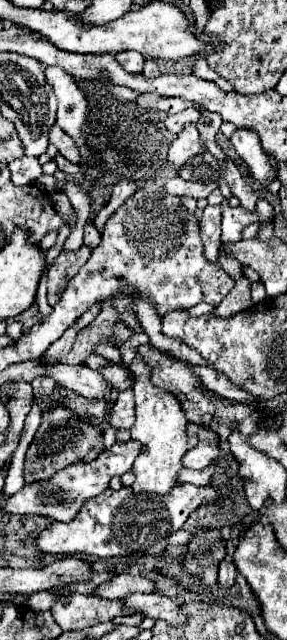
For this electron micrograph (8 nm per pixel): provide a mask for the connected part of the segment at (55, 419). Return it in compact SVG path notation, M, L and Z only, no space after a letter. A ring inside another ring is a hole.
M56 405L56 407L42 413L42 425L38 427L36 435L42 435L42 437L36 437L30 443L30 447L26 451L26 459L24 459L24 481L26 483L50 479L50 475L64 469L66 465L76 463L78 459L92 461L104 449L102 429L82 421L78 417L78 413L66 409L64 405Z

